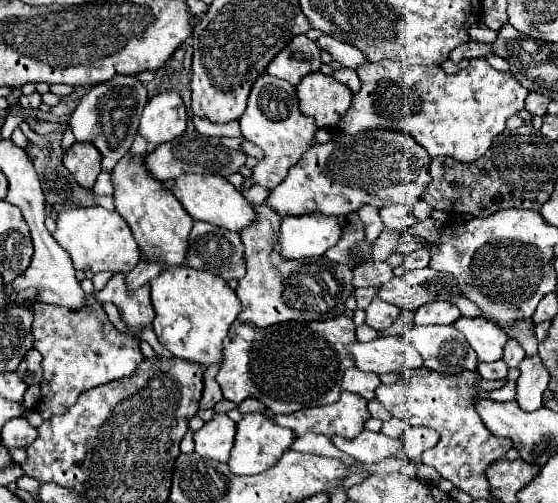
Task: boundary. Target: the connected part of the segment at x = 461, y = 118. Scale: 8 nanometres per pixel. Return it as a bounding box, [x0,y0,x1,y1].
[339,57,527,163]

